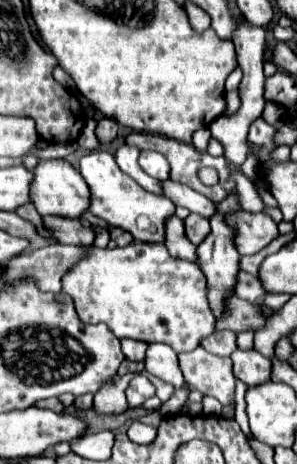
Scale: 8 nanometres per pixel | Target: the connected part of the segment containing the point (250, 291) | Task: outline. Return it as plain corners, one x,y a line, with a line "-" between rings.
240,269
240,275
236,275
236,295
246,301
260,301
264,295
264,287
260,287
260,281
252,277
250,273

